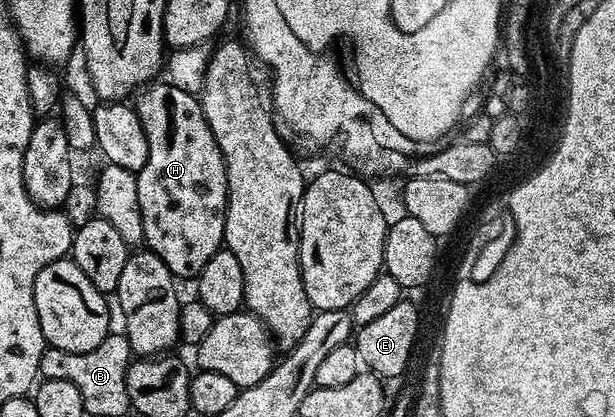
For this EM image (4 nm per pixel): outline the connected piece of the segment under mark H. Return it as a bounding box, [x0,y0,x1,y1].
[136,82,226,277]

